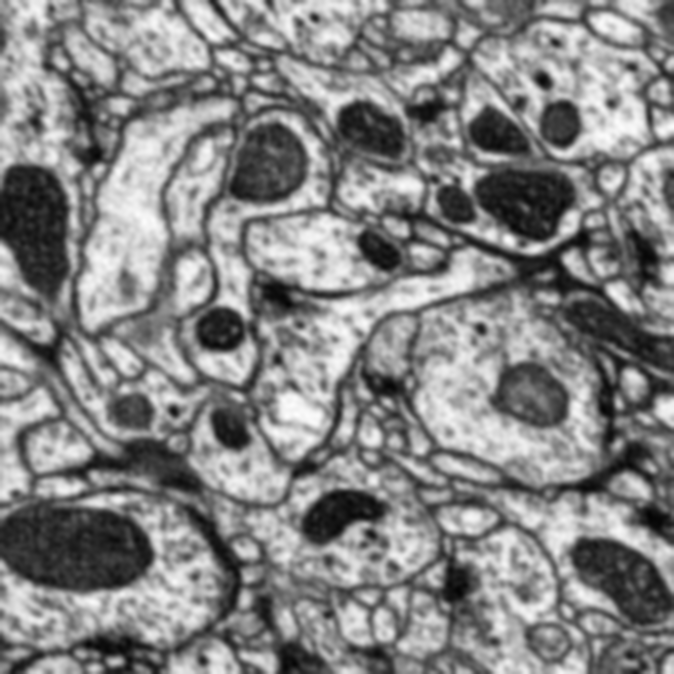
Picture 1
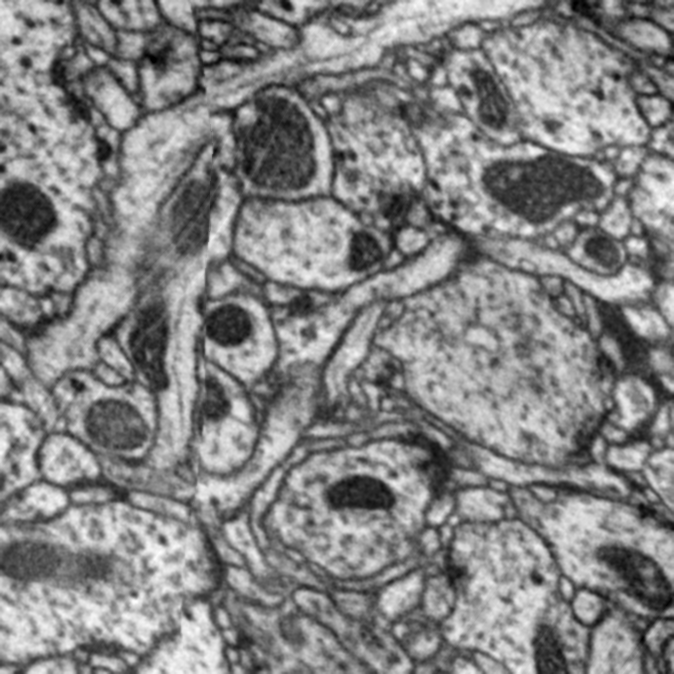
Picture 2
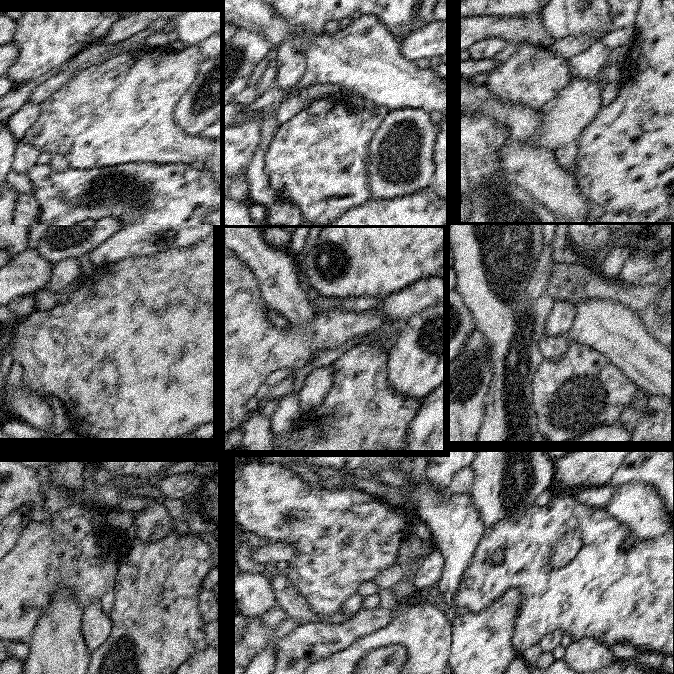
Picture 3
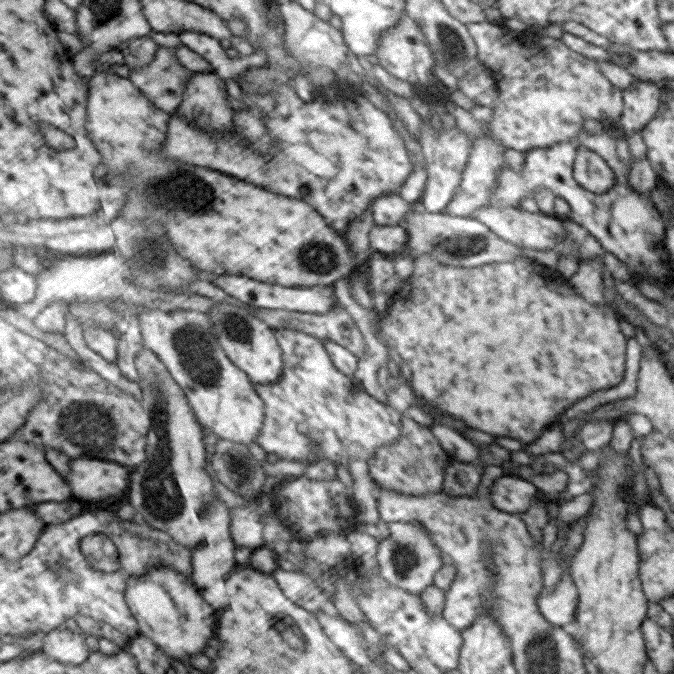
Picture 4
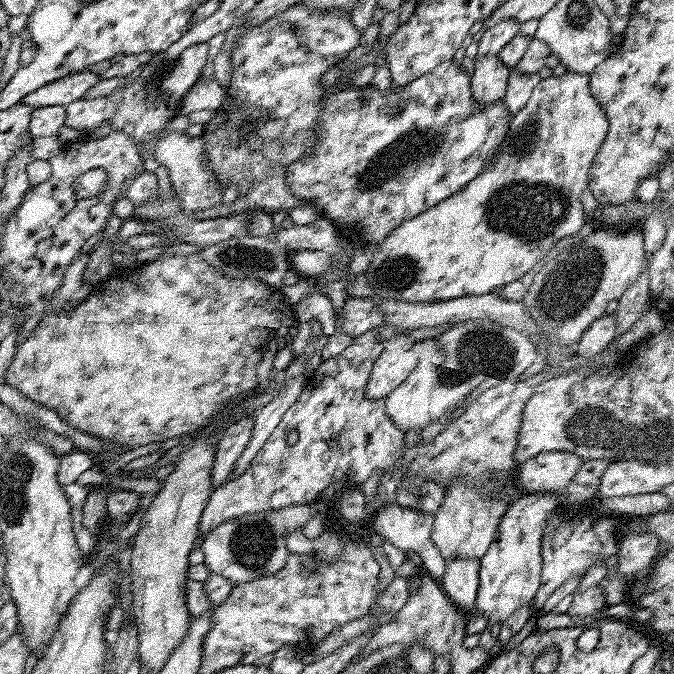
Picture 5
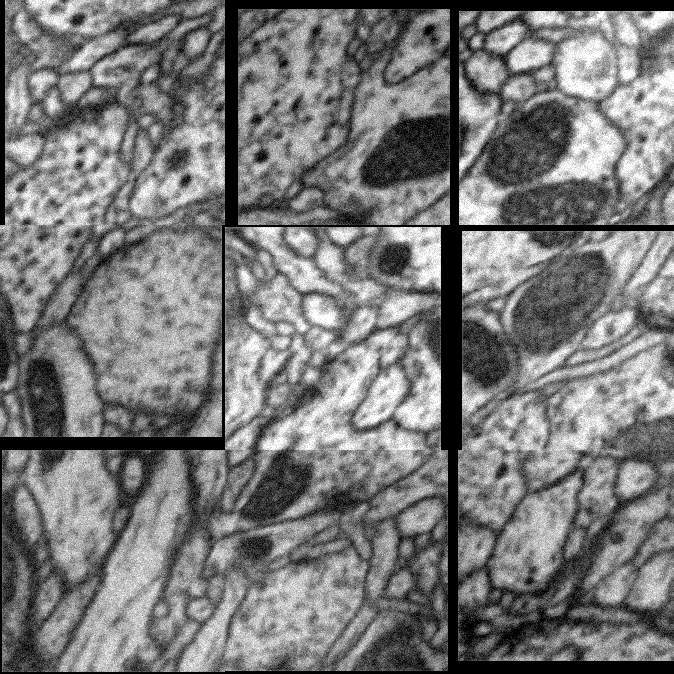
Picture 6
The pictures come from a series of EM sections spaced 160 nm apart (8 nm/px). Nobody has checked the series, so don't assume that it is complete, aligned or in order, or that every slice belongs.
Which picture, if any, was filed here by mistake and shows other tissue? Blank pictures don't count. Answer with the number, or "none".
none

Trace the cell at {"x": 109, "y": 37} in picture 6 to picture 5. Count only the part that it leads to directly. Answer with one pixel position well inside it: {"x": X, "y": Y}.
{"x": 62, "y": 92}

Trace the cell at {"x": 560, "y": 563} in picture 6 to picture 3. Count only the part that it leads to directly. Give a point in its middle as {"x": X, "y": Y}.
{"x": 479, "y": 648}

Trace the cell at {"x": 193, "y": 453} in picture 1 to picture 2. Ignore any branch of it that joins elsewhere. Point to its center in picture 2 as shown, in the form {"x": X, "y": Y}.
{"x": 223, "y": 430}

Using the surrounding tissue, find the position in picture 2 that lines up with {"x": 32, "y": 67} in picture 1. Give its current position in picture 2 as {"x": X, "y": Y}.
{"x": 27, "y": 83}

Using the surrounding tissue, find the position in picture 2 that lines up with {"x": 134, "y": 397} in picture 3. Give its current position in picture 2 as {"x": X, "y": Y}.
{"x": 516, "y": 401}

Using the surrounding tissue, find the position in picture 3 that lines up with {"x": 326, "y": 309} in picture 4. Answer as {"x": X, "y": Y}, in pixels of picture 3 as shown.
{"x": 342, "y": 321}

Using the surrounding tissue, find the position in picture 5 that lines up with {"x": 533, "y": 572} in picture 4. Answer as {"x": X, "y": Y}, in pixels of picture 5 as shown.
{"x": 119, "y": 576}

